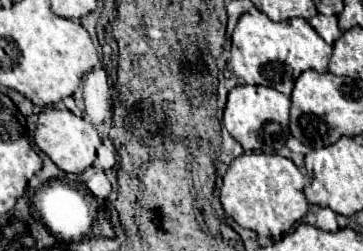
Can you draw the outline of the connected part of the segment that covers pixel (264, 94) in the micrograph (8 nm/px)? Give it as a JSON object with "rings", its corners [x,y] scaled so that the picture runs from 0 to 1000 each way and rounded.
{"rings":[[[650,343],[628,375],[628,414],[617,430],[617,502],[645,558],[678,598],[766,606],[799,550],[793,518],[793,438],[799,390],[738,343]]]}

